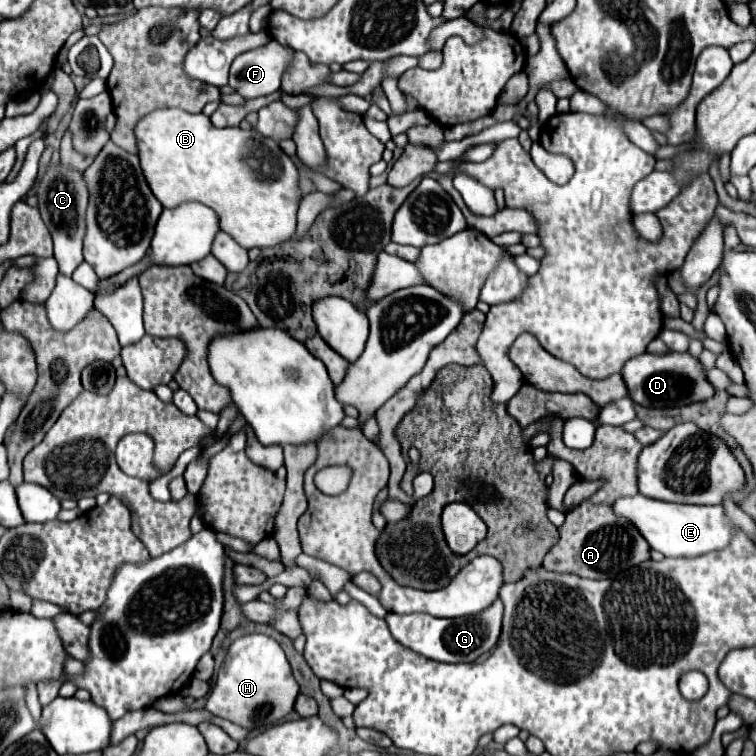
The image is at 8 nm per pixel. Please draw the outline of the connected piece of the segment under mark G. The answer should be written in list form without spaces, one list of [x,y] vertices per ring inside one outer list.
[[[497,599],[495,605],[473,617],[435,619],[433,615],[427,613],[409,613],[409,615],[387,613],[387,625],[391,635],[401,645],[415,649],[415,653],[425,655],[427,659],[435,659],[443,663],[473,663],[479,655],[487,653],[497,643],[501,633],[501,615],[503,615],[503,605]]]

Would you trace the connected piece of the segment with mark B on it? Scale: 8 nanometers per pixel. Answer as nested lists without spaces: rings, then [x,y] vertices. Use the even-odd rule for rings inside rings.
[[[157,109],[155,113],[149,113],[137,123],[135,137],[139,143],[141,169],[153,195],[161,201],[163,207],[173,209],[187,201],[199,201],[215,209],[221,231],[229,233],[245,249],[273,247],[289,241],[295,235],[297,209],[301,203],[299,171],[295,163],[283,153],[283,149],[275,145],[275,141],[261,137],[255,129],[217,129],[211,125],[207,115],[193,115],[183,109]]]

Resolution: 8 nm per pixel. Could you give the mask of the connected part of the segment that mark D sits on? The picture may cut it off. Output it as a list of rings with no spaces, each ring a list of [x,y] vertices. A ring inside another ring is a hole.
[[[669,351],[665,355],[643,353],[635,359],[629,359],[621,371],[627,381],[627,389],[631,399],[643,407],[681,407],[699,401],[707,401],[715,395],[713,385],[705,375],[705,367],[691,353],[675,353]]]

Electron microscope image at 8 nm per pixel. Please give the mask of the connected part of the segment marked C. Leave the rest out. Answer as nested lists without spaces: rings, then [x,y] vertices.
[[[51,165],[39,183],[39,211],[53,235],[55,259],[59,263],[59,273],[71,277],[79,263],[83,263],[83,235],[85,235],[85,209],[87,209],[87,187],[83,175],[65,165]]]

